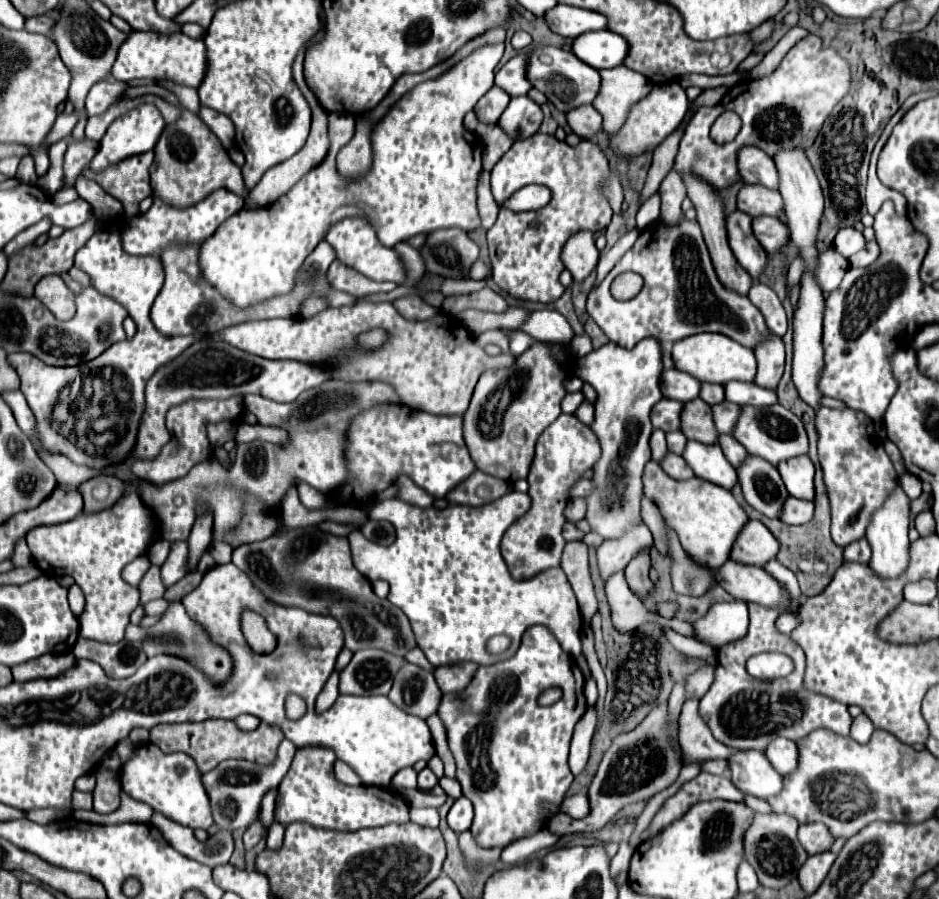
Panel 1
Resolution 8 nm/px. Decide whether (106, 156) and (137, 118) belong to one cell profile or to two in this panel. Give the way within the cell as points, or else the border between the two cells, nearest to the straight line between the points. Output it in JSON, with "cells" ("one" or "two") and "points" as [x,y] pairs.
{"cells":"one","points":[[122,132]]}

